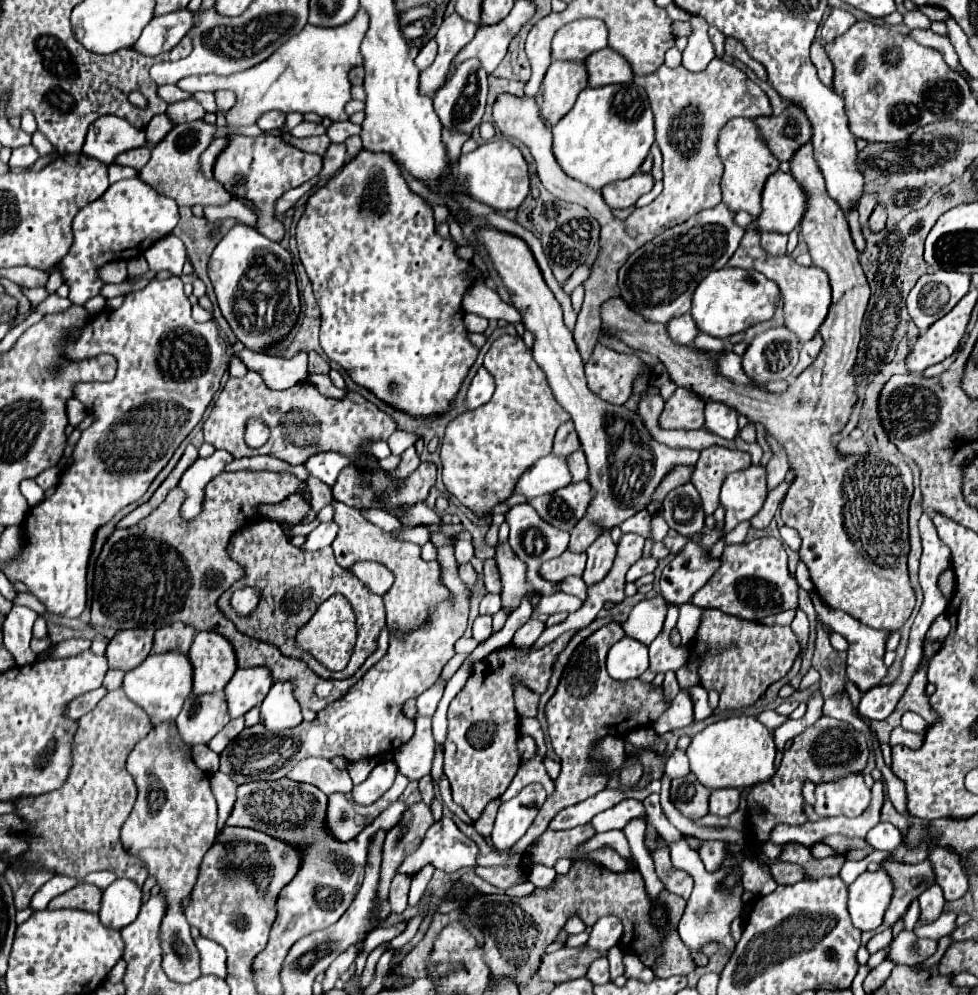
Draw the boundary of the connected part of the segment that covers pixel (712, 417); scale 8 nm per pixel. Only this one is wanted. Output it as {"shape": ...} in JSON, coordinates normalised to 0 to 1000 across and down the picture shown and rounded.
{"shape":[[[722,404],[721,430],[724,434],[730,434],[742,442],[751,442],[755,436],[755,414],[746,412],[738,404]]]}

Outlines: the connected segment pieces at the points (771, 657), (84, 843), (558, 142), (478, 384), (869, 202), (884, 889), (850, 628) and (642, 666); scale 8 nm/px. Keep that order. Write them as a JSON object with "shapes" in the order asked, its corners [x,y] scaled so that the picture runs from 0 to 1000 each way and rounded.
{"shapes":[[[[720,613],[712,649],[720,655],[716,663],[716,685],[722,693],[730,691],[736,695],[734,712],[738,716],[769,710],[787,687],[808,675],[814,659],[818,657],[818,645],[808,629],[779,629],[746,621],[734,613]]],[[[125,691],[110,695],[100,710],[84,720],[80,724],[80,736],[76,742],[74,750],[74,776],[67,788],[61,794],[55,794],[51,798],[35,800],[35,802],[22,802],[16,808],[16,818],[22,820],[27,826],[33,826],[33,832],[29,836],[22,836],[22,840],[31,846],[31,854],[22,858],[22,862],[16,862],[14,866],[8,866],[10,870],[20,870],[20,868],[35,868],[35,870],[47,870],[55,878],[61,880],[72,880],[78,884],[86,884],[88,878],[100,876],[100,874],[112,874],[121,882],[131,882],[137,884],[141,890],[145,890],[151,882],[151,872],[143,862],[137,862],[131,858],[123,846],[123,832],[129,826],[129,822],[135,816],[135,810],[139,806],[139,788],[137,782],[129,774],[129,762],[139,750],[141,744],[145,744],[153,734],[155,726],[151,718],[141,712],[141,720],[137,722],[139,708],[127,697]]],[[[628,84],[597,88],[587,109],[564,127],[564,153],[573,169],[587,181],[613,191],[624,183],[644,179],[661,161],[669,145],[669,119],[656,86]]],[[[491,370],[481,386],[481,392],[479,392],[479,400],[476,400],[479,410],[489,410],[489,408],[497,406],[503,400],[505,390],[507,390],[507,386],[505,386],[503,376],[499,372]]],[[[883,195],[881,197],[881,203],[877,203],[877,213],[879,213],[879,225],[881,227],[888,223],[894,207],[896,207],[896,197],[894,195],[892,197],[890,195]]],[[[904,872],[883,876],[867,890],[867,894],[867,917],[873,933],[881,937],[896,935],[902,929],[906,913],[910,911],[910,903],[914,901],[914,886],[908,876],[904,876]]],[[[834,595],[830,597],[830,607],[843,629],[849,631],[851,635],[861,637],[867,643],[867,685],[871,685],[881,697],[894,689],[900,689],[908,677],[908,669],[904,667],[904,655],[906,655],[906,643],[912,637],[912,633],[896,633],[883,629],[879,625],[873,625],[873,621],[861,617],[859,613],[849,613],[847,609],[840,609],[840,603],[834,599]]],[[[638,639],[622,653],[620,669],[628,683],[652,681],[663,671],[663,649]]]]}

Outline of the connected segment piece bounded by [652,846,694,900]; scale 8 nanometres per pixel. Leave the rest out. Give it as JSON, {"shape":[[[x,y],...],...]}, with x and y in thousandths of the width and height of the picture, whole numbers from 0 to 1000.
{"shape":[[[675,850],[675,852],[671,854],[671,858],[667,858],[667,862],[669,862],[671,878],[673,878],[673,882],[681,888],[681,894],[685,894],[685,896],[697,901],[699,905],[703,905],[708,892],[710,892],[710,884],[706,882],[706,878],[687,870],[685,858],[683,858],[681,850]]]}

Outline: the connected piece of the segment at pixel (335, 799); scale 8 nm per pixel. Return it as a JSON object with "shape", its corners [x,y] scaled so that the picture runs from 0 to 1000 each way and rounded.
{"shape":[[[407,778],[403,790],[391,802],[387,802],[382,808],[376,810],[364,808],[360,804],[360,798],[346,798],[346,796],[337,798],[331,828],[344,844],[348,846],[362,844],[391,814],[395,814],[401,806],[407,804],[407,800],[413,796],[415,790],[417,782]]]}

